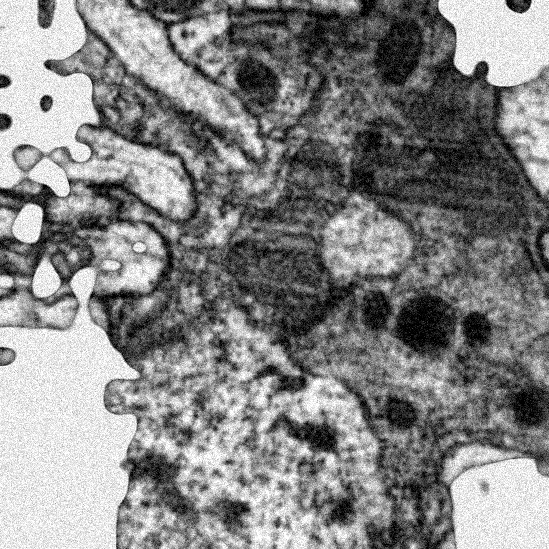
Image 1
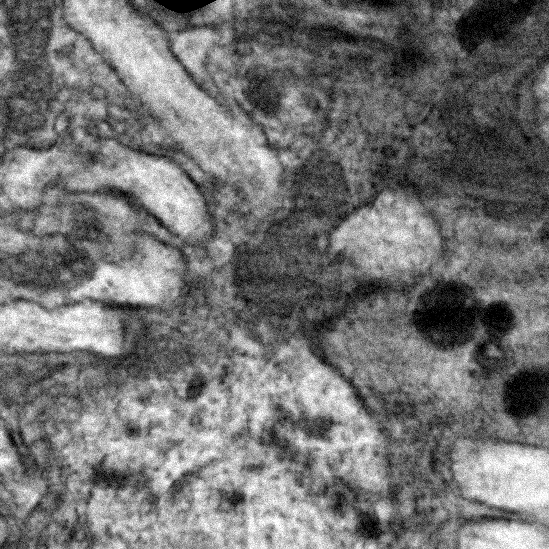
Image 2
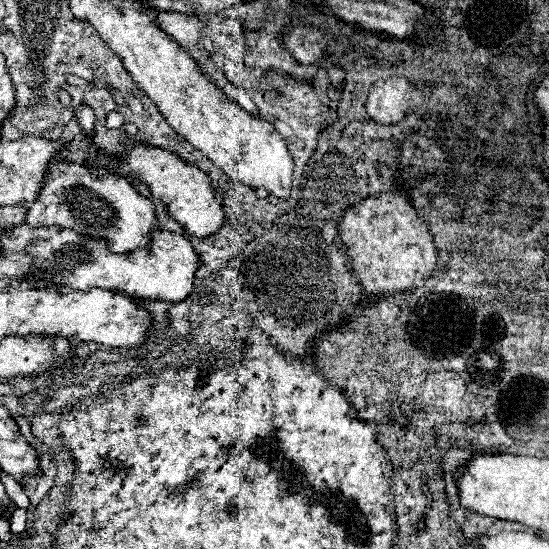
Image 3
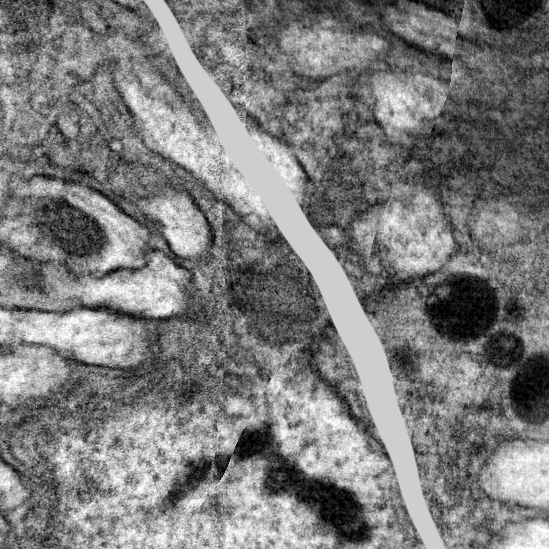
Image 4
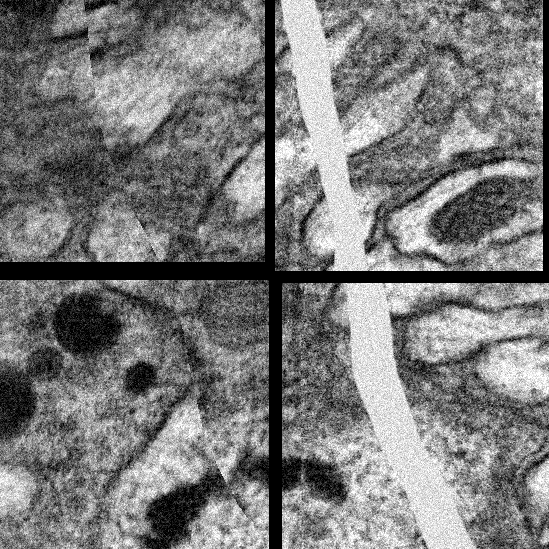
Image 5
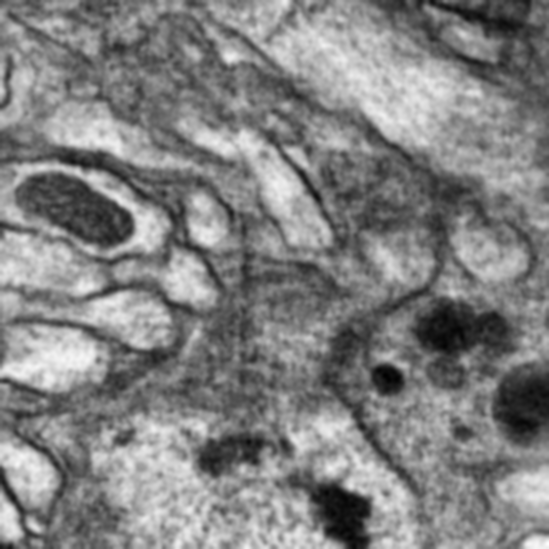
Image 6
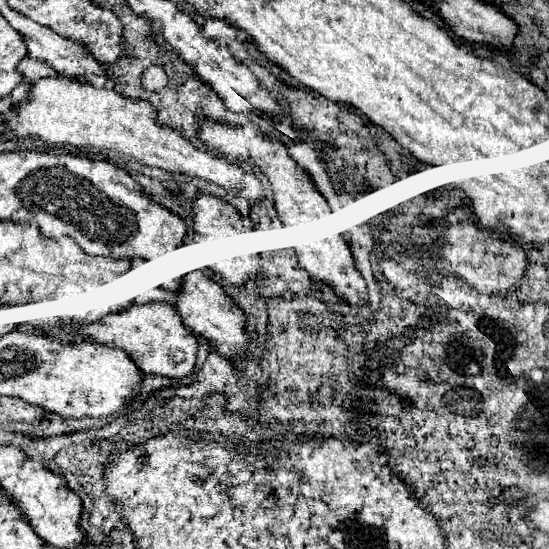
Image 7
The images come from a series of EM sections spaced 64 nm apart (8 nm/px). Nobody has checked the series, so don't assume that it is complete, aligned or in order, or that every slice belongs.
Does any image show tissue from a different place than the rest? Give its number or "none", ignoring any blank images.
none

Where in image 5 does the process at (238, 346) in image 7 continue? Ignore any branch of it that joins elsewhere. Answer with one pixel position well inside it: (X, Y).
(397, 289)

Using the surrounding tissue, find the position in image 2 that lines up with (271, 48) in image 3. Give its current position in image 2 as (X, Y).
(264, 58)

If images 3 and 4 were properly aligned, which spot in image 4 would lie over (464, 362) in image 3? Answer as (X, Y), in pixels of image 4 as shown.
(482, 344)

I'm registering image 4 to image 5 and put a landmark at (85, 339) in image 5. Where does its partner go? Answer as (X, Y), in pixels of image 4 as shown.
(465, 323)

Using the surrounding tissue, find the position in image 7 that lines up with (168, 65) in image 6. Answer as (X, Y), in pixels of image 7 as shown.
(172, 56)

